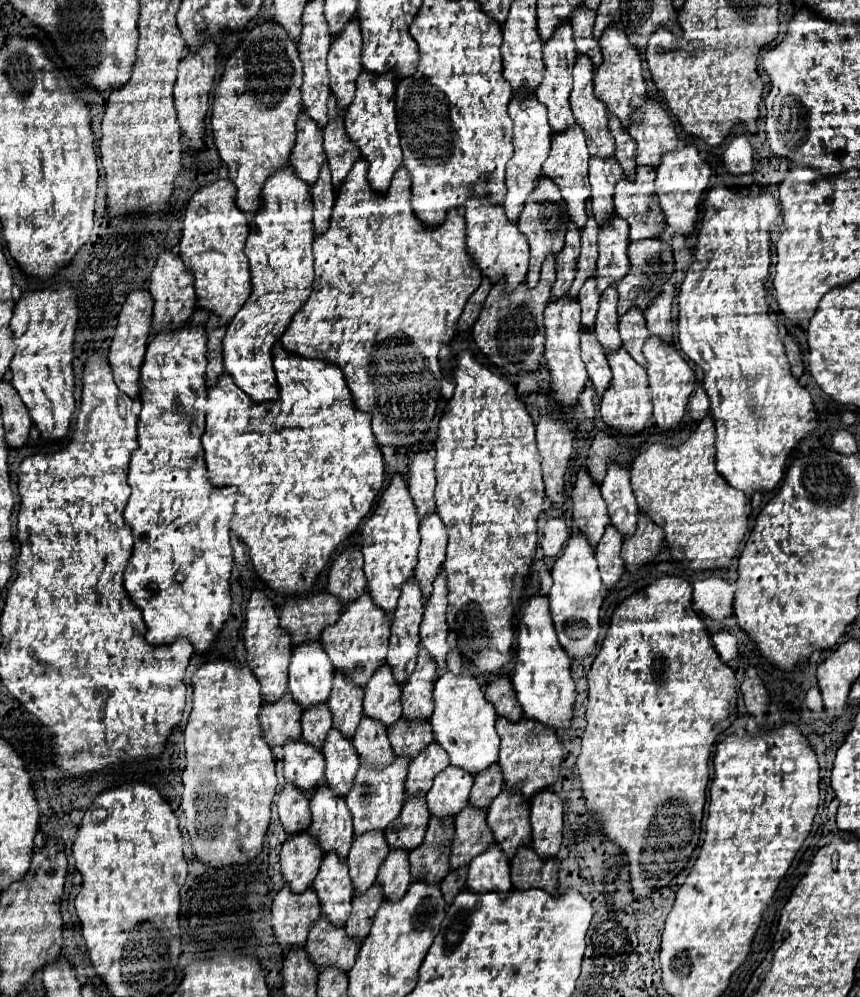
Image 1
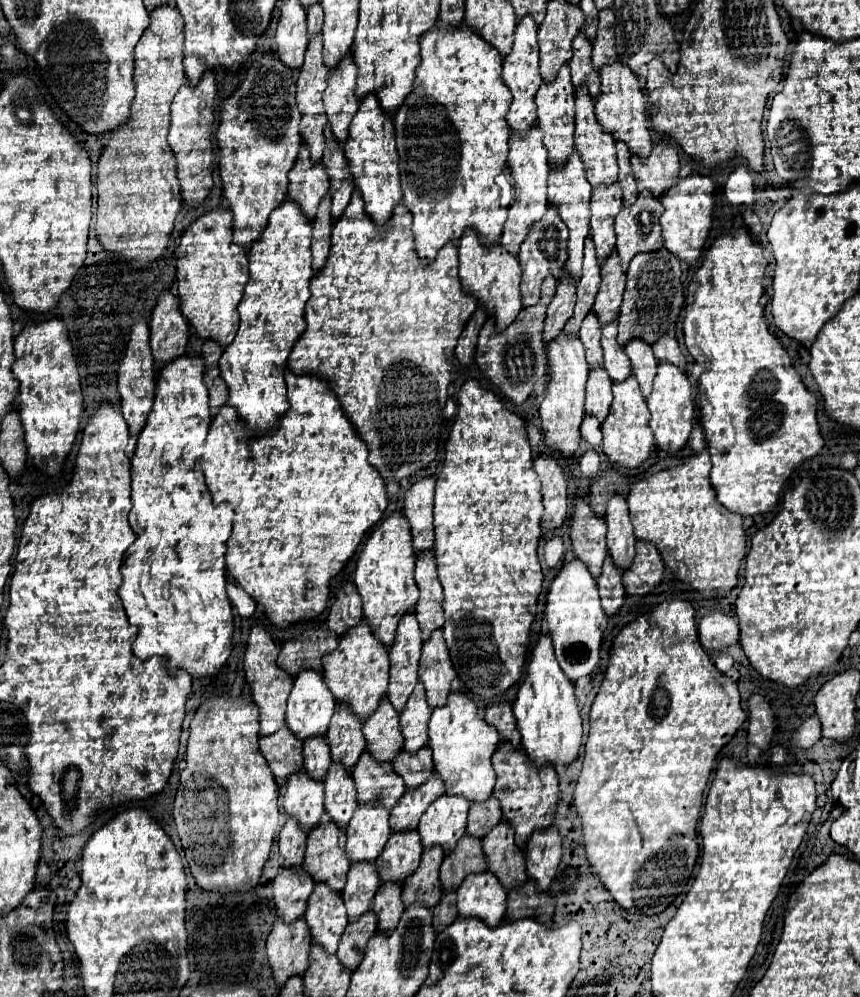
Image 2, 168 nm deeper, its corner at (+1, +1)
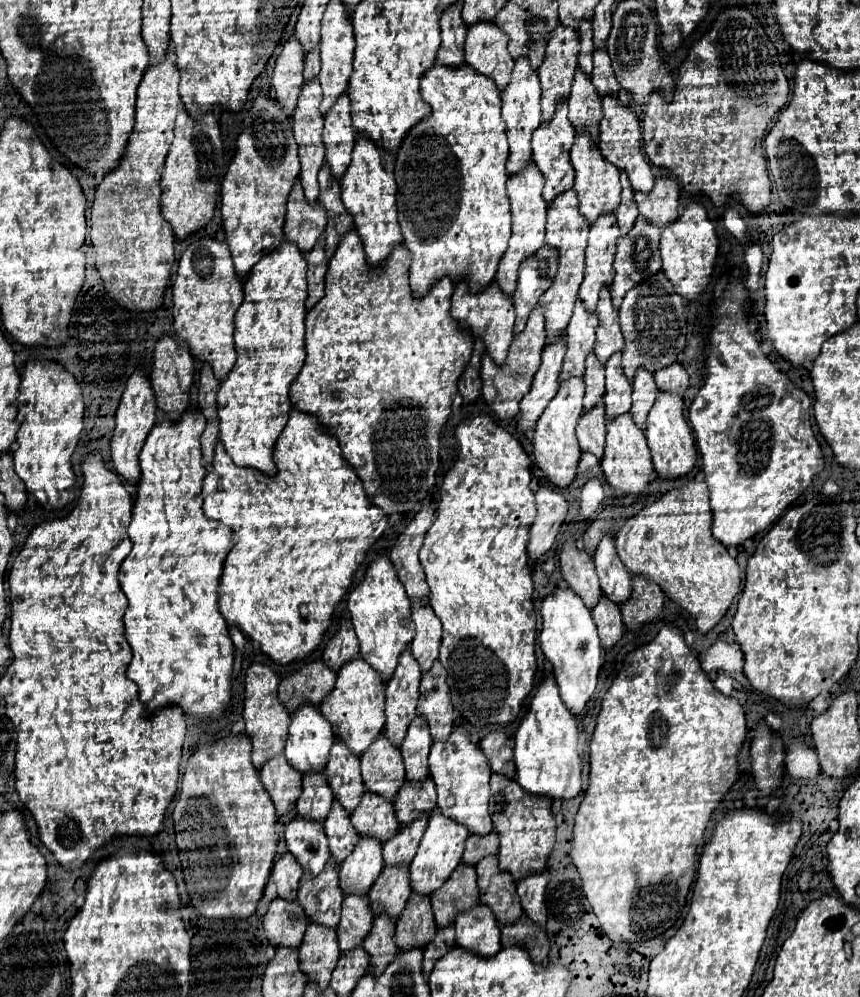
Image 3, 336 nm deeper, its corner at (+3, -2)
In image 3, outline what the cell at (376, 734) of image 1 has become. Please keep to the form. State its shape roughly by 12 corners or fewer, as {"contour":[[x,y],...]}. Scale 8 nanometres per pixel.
{"contour":[[361,795],[351,823],[387,841],[399,829],[393,801]]}

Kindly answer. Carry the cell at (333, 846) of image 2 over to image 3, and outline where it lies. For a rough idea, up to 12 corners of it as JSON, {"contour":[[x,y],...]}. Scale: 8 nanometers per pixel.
{"contour":[[339,865],[303,875],[297,901],[315,923],[337,927]]}

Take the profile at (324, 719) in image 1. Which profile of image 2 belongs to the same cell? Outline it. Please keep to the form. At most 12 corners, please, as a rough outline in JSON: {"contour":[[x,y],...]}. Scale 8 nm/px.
{"contour":[[305,740],[305,770],[325,780],[331,750],[323,740]]}

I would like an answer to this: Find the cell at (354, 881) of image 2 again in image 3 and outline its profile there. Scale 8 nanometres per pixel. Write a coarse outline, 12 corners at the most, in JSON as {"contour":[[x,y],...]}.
{"contour":[[365,893],[345,895],[337,925],[339,949],[357,947],[373,911]]}

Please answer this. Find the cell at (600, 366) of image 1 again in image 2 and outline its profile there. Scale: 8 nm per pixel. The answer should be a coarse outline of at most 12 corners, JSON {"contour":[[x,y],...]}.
{"contour":[[605,368],[589,372],[585,412],[599,424],[611,408],[611,380]]}

